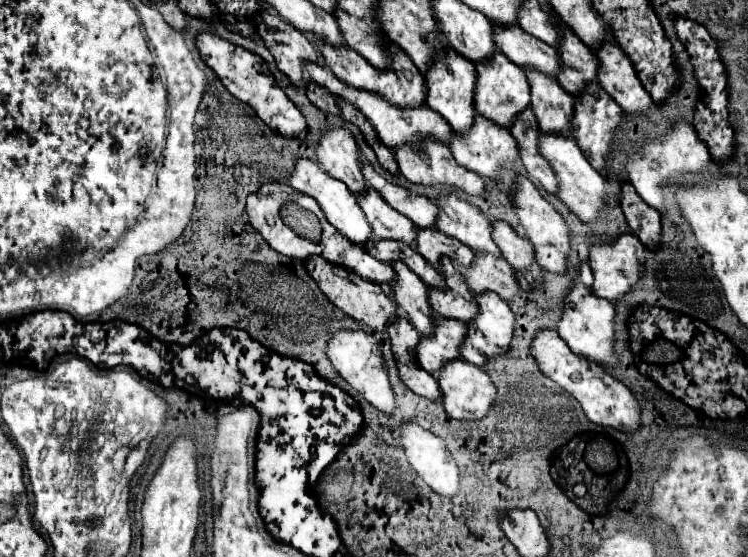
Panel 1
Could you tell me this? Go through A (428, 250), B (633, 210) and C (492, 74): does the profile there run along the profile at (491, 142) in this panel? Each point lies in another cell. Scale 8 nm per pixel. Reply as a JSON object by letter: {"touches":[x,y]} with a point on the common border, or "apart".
{"A":"apart","B":"apart","C":{"touches":[492,121]}}

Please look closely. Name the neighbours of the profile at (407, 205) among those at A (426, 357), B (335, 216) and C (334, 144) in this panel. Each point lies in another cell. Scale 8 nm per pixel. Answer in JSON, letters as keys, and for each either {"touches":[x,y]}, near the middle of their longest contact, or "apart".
{"A":"apart","B":"apart","C":{"touches":[363,174]}}

